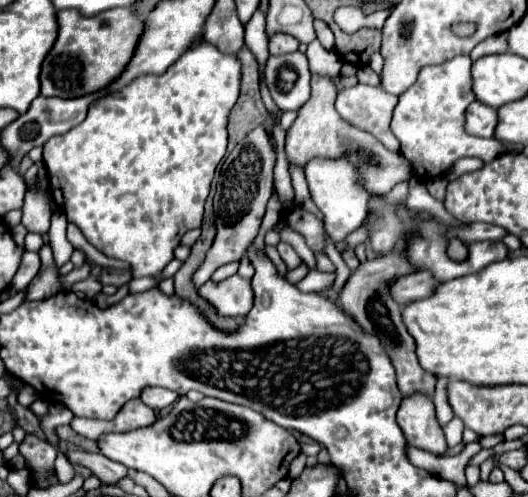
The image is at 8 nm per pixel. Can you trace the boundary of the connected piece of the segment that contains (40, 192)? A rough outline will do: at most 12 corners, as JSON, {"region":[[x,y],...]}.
{"region":[[48,180],[28,190],[22,224],[28,232],[46,234],[50,204],[44,194]]}

